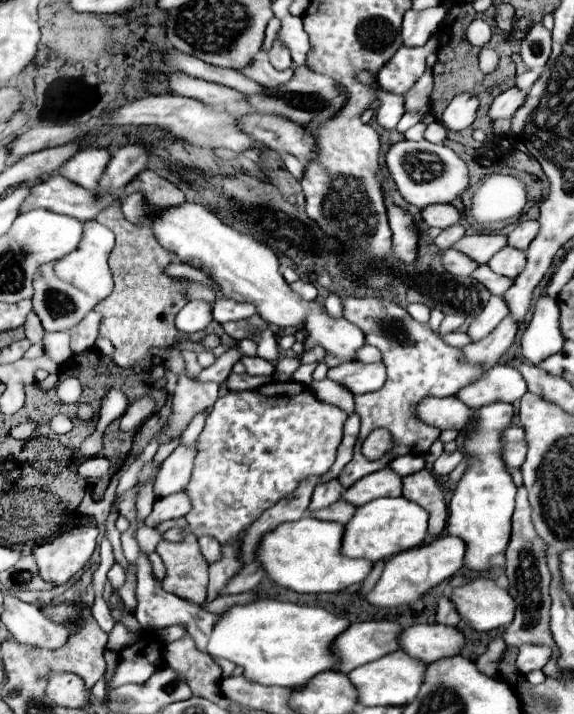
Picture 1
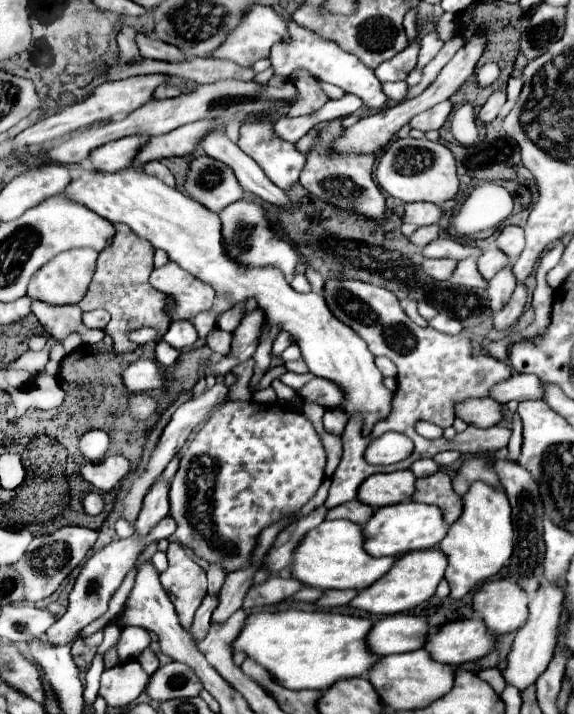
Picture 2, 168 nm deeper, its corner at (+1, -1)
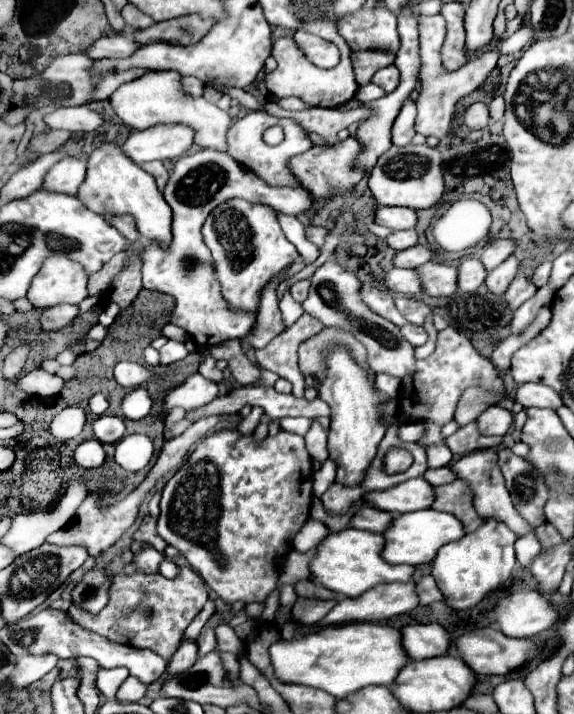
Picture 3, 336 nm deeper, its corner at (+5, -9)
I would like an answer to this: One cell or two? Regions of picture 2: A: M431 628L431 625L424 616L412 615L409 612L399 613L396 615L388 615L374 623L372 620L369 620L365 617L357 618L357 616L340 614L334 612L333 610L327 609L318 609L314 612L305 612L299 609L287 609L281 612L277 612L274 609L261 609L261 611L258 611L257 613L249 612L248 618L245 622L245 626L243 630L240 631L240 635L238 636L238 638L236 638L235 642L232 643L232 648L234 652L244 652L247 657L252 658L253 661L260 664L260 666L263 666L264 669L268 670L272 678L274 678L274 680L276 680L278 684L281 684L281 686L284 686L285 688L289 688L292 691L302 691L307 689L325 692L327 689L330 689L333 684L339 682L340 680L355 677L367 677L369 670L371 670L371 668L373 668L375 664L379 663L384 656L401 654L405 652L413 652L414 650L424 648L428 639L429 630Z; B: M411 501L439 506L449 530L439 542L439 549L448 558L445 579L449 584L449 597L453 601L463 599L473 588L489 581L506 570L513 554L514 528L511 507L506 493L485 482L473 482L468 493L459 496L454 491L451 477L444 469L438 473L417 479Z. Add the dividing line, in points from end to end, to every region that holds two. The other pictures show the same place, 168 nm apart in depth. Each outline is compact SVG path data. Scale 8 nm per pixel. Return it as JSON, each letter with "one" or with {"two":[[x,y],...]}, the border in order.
{"A":{"two":[[374,623],[369,631],[366,643],[374,654],[382,656]]},"B":{"two":[[463,497],[461,514],[449,525]]}}

